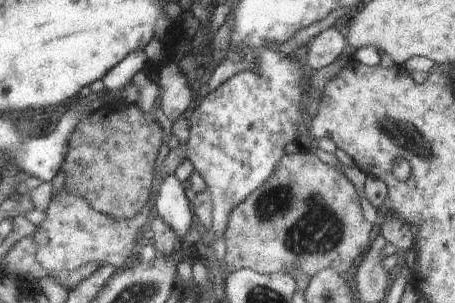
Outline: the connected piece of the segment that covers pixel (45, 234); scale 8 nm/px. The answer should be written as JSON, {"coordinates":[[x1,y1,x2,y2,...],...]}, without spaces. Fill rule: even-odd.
{"coordinates":[[67,188,57,189,52,192,45,219,33,233,37,244,37,264,51,272,70,271,91,263,98,267,111,264,119,270,124,267,126,258,139,252,137,238,142,236,142,230,149,225,152,213,149,210,151,206,145,205,135,218,113,220,91,208,83,196,75,196,75,192,69,192]]}

